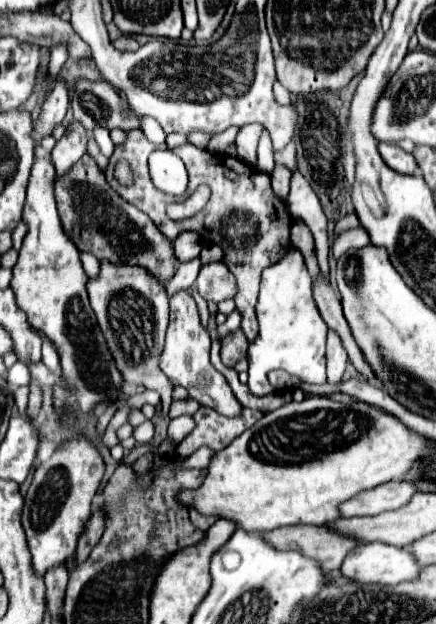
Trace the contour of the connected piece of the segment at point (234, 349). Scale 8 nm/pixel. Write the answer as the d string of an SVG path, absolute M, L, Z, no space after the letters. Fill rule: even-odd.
M240 328L230 332L230 334L226 334L222 338L222 350L220 350L224 366L234 366L242 356L246 356L248 344L250 342L248 342L246 334L240 334Z

